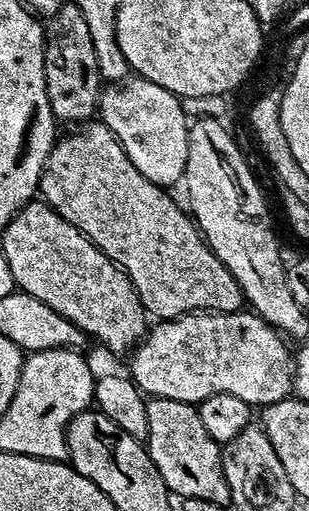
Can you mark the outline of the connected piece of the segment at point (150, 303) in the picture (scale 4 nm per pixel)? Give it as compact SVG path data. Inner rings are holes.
M92 119L73 129L76 130L65 137L63 134L52 146L44 164L38 190L44 204L62 215L66 223L78 227L82 235L86 235L114 264L120 266L132 281L145 314L167 319L201 311L237 312L245 304L242 291L234 275L230 275L230 271L226 271L224 264L216 258L185 206L172 201L168 194L171 192L165 186L150 183L150 179L130 163L126 151L122 151L122 143L118 143L103 121Z

